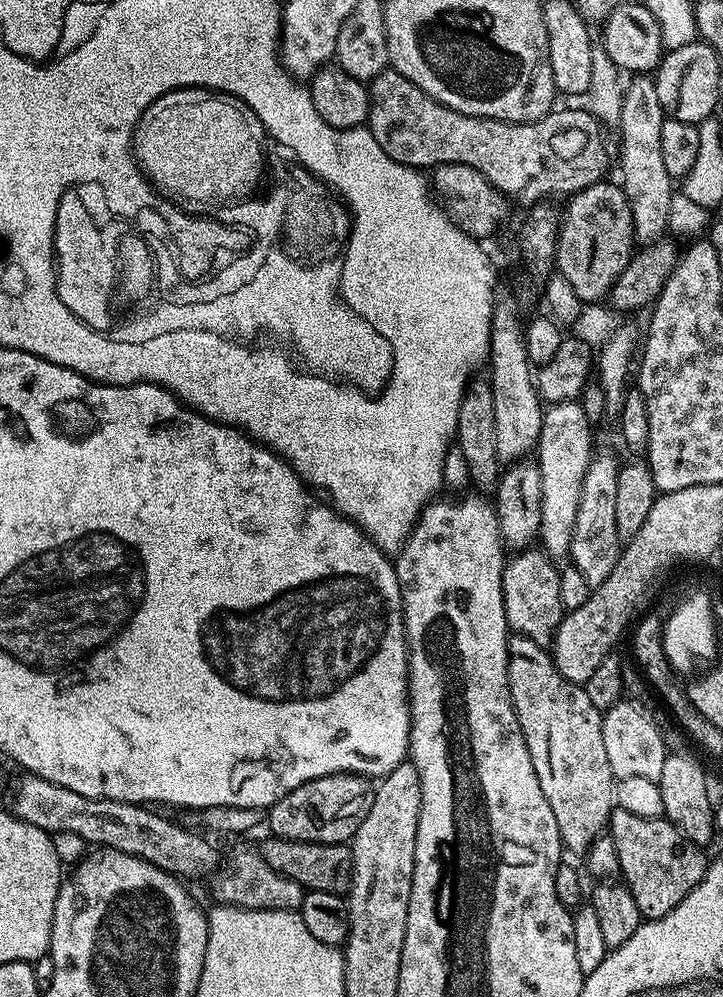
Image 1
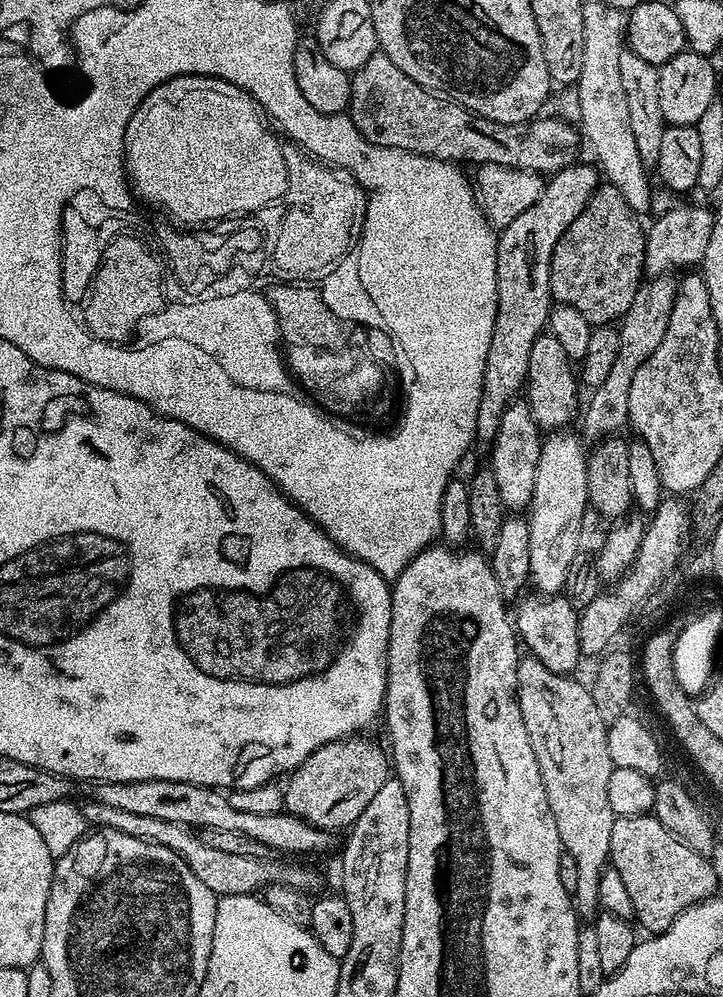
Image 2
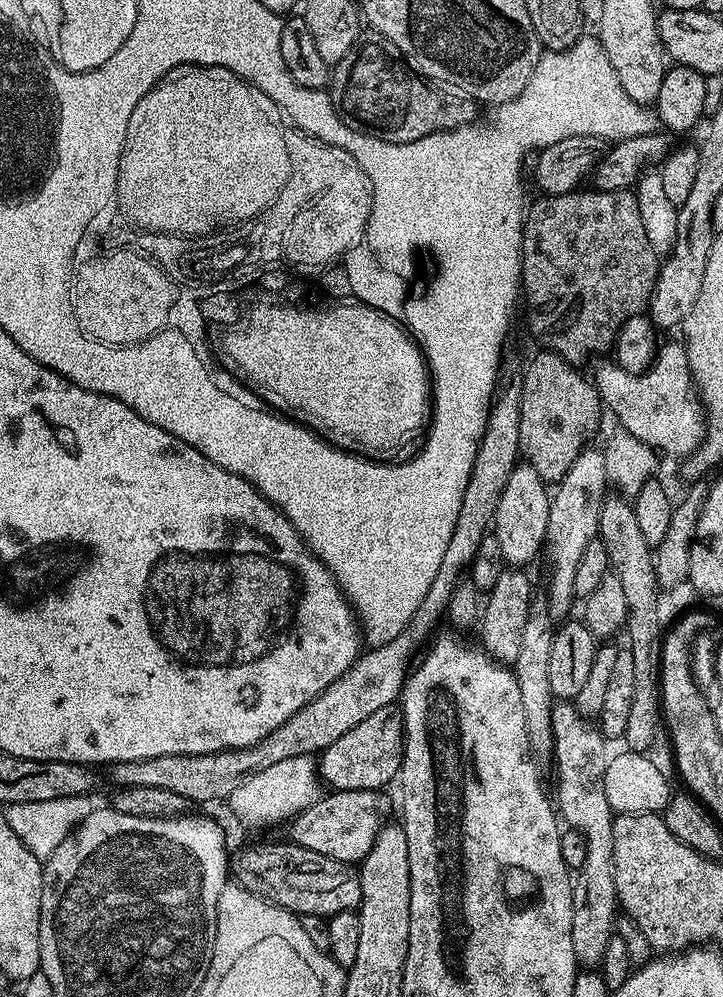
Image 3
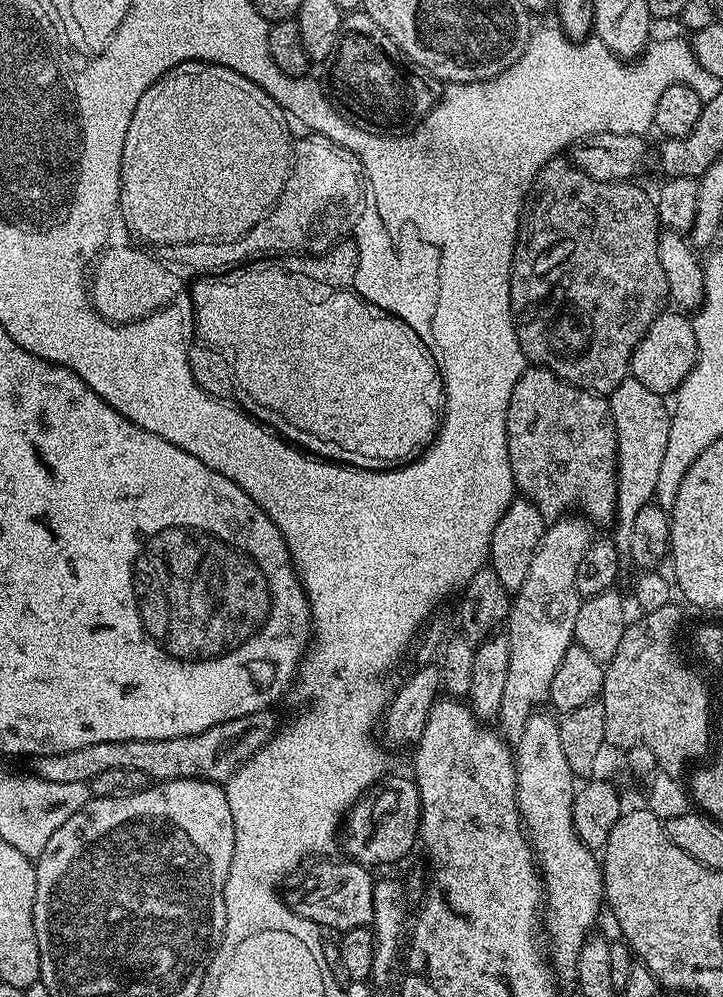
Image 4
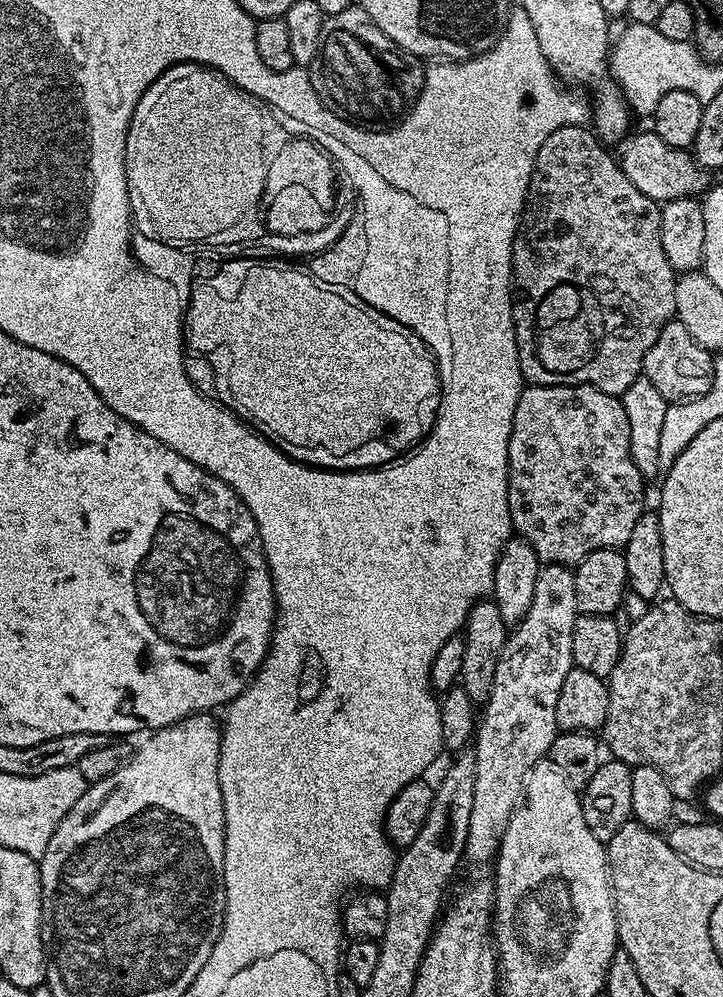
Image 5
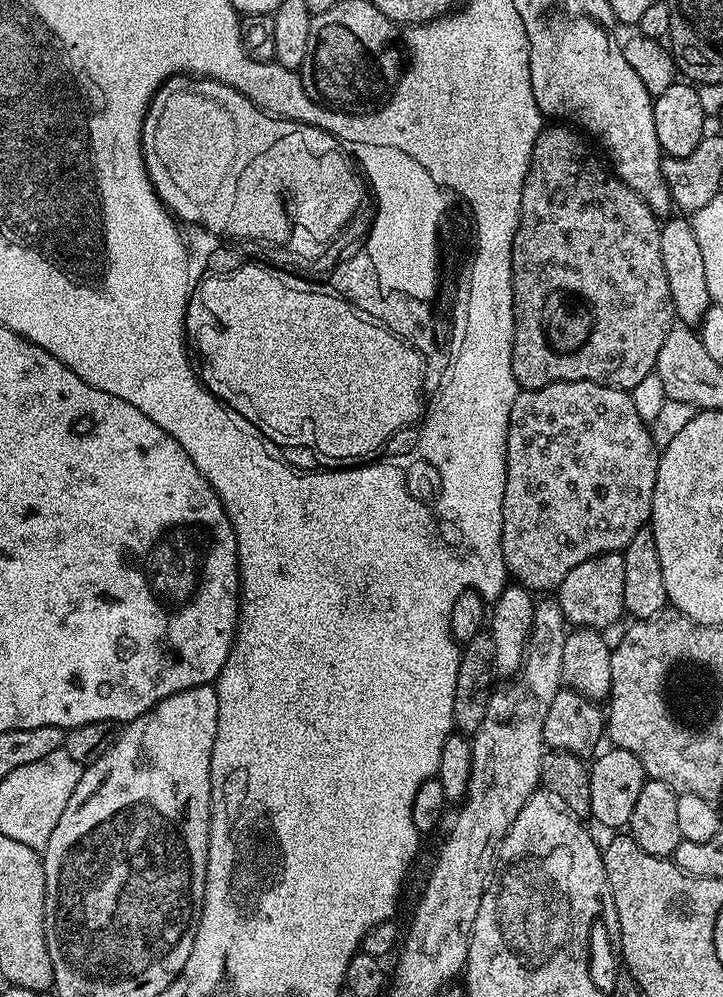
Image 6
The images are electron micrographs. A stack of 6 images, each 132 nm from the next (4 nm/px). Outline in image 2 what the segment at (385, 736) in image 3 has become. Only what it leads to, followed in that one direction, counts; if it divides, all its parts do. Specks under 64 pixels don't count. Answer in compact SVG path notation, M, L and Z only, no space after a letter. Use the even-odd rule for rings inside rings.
M357 734L314 750L314 754L287 777L288 784L283 785L283 811L331 833L335 833L336 828L351 829L362 810L370 806L374 794L390 779L389 753L366 737Z

